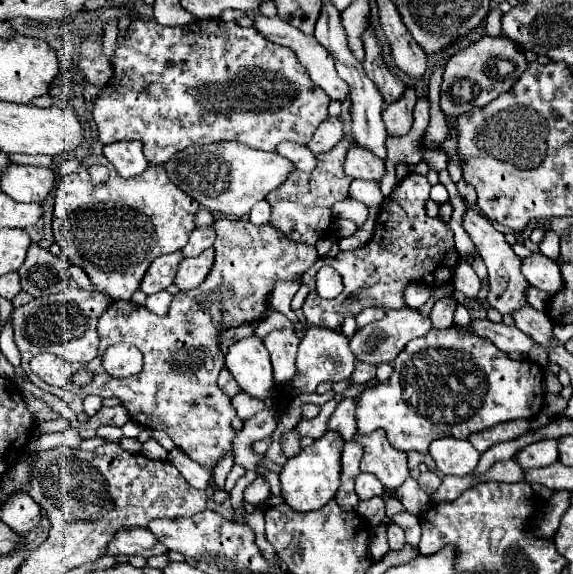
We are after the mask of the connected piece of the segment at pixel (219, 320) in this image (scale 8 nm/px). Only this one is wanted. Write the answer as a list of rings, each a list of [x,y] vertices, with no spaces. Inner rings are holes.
[[[220,217],[212,223],[216,231],[216,257],[214,265],[204,279],[202,285],[190,291],[178,291],[174,295],[174,301],[170,305],[170,311],[164,317],[158,317],[150,313],[146,307],[136,305],[132,301],[114,301],[106,313],[98,321],[98,333],[100,333],[100,347],[98,347],[98,357],[86,363],[88,369],[94,371],[92,385],[86,387],[76,387],[72,385],[72,373],[76,367],[68,367],[68,361],[60,361],[54,353],[38,353],[30,361],[30,369],[48,385],[62,387],[66,391],[72,391],[80,397],[86,395],[98,395],[98,397],[118,397],[122,405],[128,409],[130,419],[140,423],[142,427],[148,429],[160,429],[164,431],[176,445],[182,449],[192,461],[200,463],[202,467],[214,471],[214,465],[232,451],[232,439],[236,437],[236,429],[232,427],[232,419],[236,417],[236,409],[230,403],[230,397],[220,391],[216,385],[218,373],[224,367],[224,355],[216,343],[218,329],[222,325],[228,327],[240,327],[244,323],[256,323],[262,321],[268,309],[268,297],[272,295],[274,287],[278,281],[296,281],[316,259],[316,247],[300,241],[292,241],[286,233],[276,229],[272,221],[264,225],[254,225],[244,219],[232,219],[232,217]],[[116,343],[132,343],[138,347],[144,355],[144,369],[136,377],[128,379],[114,379],[110,377],[104,367],[102,367],[102,355],[108,347]]]

